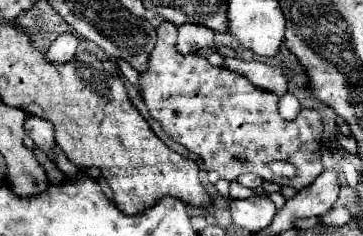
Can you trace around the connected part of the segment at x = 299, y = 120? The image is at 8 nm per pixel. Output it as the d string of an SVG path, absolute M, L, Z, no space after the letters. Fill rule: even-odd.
M163 21L163 23L157 27L157 45L155 45L155 49L153 49L149 61L147 61L145 71L139 75L139 93L141 93L143 101L145 101L151 117L161 123L163 131L165 131L171 139L175 139L179 145L183 145L183 147L189 149L191 153L199 155L199 157L203 159L205 169L217 171L217 173L221 175L221 179L227 179L227 181L235 181L241 173L255 173L255 175L259 175L259 177L265 179L265 181L279 183L279 185L291 185L291 187L295 187L295 189L299 191L301 187L307 187L309 183L313 183L313 179L317 179L317 175L323 173L323 165L321 165L323 121L321 121L321 117L319 117L319 113L317 113L315 109L301 109L301 113L299 113L293 121L287 121L287 119L283 119L283 117L279 115L279 111L277 111L277 101L279 101L279 95L277 95L277 93L271 93L271 91L265 91L265 89L261 89L261 87L255 87L247 77L243 77L243 75L239 75L239 73L233 73L233 71L229 71L229 69L225 69L225 67L213 67L213 65L207 61L207 57L203 57L203 55L199 55L199 53L189 53L189 55L179 53L179 51L175 49L175 41L173 41L173 39L175 39L175 25L173 25L171 21ZM273 161L289 161L289 163L293 163L293 165L297 167L297 177L295 177L295 179L277 179L277 177L271 173L271 163L273 163Z

